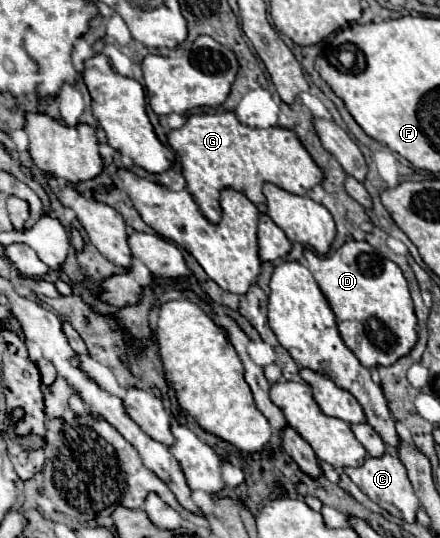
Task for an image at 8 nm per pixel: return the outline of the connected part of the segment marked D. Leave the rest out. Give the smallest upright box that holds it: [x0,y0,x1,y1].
[305,240,417,368]

